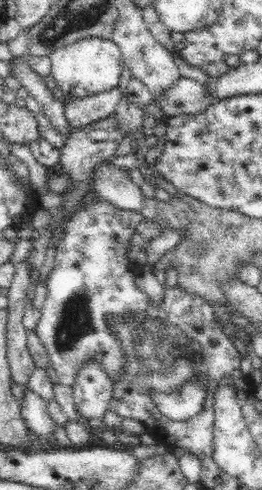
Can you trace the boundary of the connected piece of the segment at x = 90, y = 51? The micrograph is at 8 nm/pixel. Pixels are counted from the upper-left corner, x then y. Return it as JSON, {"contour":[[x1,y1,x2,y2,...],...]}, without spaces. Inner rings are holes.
{"contour":[[84,37,83,39,71,42,69,45,56,47,48,57,51,63,50,73,54,75,57,85,65,93,68,93,69,97,78,95,78,97,83,98,89,94,99,93,104,89,117,86,120,71,124,66,123,54,112,38]]}

